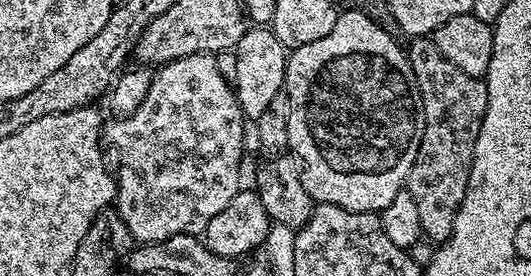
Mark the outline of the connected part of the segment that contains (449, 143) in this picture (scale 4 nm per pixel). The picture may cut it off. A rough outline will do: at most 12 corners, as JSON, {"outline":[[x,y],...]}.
{"outline":[[413,37],[425,128],[407,190],[422,236],[451,237],[487,85]]}

